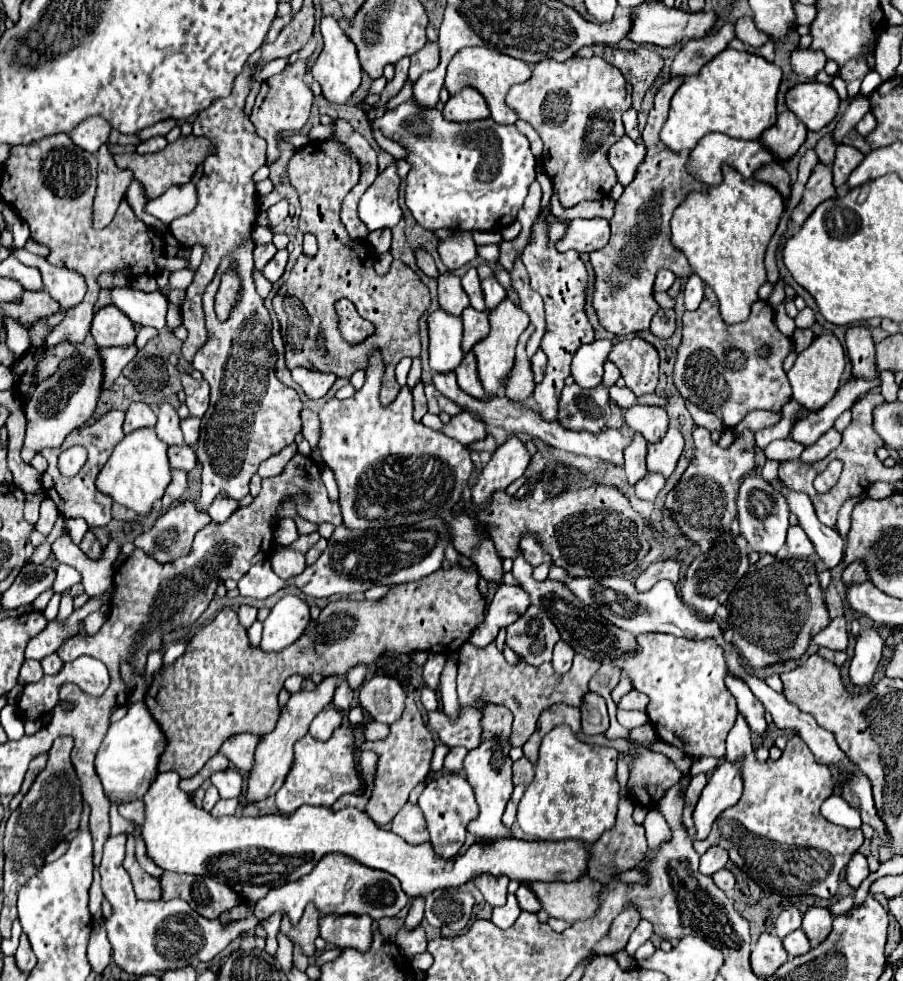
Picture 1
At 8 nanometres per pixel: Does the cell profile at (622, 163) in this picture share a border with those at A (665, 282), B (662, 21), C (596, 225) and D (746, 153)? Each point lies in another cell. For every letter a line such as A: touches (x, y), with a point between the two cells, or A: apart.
A: apart
B: apart
C: apart
D: apart

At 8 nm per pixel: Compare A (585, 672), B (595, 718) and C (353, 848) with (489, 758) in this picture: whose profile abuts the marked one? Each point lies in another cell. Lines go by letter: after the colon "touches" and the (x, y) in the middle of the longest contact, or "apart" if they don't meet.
A: touches (481, 726)
B: apart
C: touches (495, 838)

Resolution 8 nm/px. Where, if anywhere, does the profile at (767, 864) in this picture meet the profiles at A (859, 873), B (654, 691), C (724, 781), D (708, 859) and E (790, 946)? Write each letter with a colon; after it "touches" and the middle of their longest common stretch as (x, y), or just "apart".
A: touches (849, 859)
B: touches (728, 735)
C: touches (733, 804)
D: touches (718, 846)
E: apart

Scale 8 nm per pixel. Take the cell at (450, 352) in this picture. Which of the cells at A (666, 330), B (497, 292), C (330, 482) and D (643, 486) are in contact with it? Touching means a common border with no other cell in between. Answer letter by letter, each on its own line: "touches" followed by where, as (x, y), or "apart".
A: apart
B: apart
C: apart
D: apart

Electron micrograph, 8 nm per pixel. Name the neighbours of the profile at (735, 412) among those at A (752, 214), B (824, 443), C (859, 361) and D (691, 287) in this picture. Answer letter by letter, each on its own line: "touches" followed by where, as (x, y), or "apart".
A: touches (719, 308)
B: apart
C: apart
D: touches (701, 301)

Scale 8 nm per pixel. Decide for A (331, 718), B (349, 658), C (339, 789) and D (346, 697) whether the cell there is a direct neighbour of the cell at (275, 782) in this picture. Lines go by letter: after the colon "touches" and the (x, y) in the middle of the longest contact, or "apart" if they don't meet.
A: touches (315, 716)
B: touches (276, 724)
C: touches (292, 764)
D: touches (335, 690)

